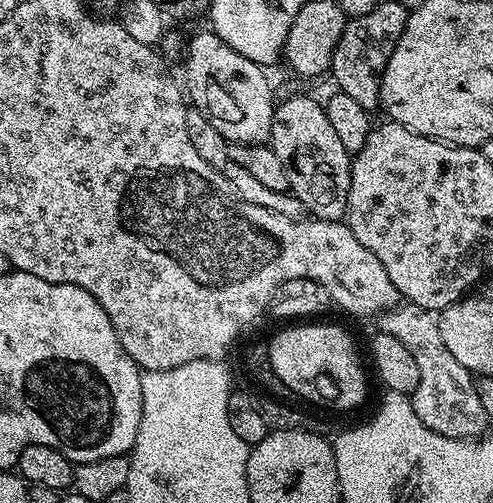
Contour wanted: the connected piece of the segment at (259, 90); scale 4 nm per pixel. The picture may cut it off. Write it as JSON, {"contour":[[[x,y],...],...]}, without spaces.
{"contour":[[[211,32],[196,34],[189,42],[186,42],[186,54],[188,59],[184,62],[184,82],[187,97],[191,105],[197,110],[204,111],[204,114],[222,132],[222,136],[230,144],[264,144],[272,136],[272,112],[274,101],[272,102],[272,86],[268,83],[265,67],[256,62],[246,60],[230,44],[226,44],[218,35]]]}

